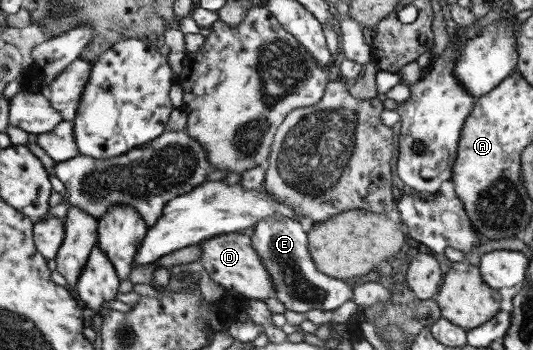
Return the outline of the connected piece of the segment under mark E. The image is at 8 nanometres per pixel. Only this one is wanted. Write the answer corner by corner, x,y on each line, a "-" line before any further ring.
266,218
264,222
261,222
252,230
254,234
251,236
251,243
254,251
258,253
260,261
264,261
264,264
270,269
269,277
275,290
275,298
280,300
286,309
301,313
314,310
314,308
318,308
318,310
334,310
342,306
347,300
353,301
353,288
355,286
352,285
351,280
359,279
362,276
340,280
318,271
308,250
307,233
302,230
300,222
296,222
292,218
278,218
278,220
276,218

